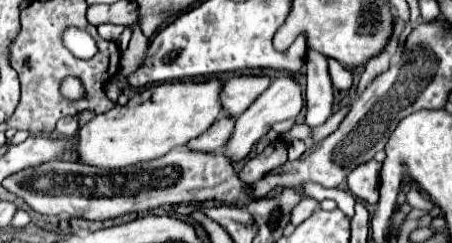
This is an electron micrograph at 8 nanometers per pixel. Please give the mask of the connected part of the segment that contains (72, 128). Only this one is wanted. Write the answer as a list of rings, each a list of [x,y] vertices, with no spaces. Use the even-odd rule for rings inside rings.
[[[73,115],[73,117],[65,117],[65,119],[61,119],[59,123],[57,123],[57,133],[59,135],[75,135],[75,131],[77,131],[77,115]]]

